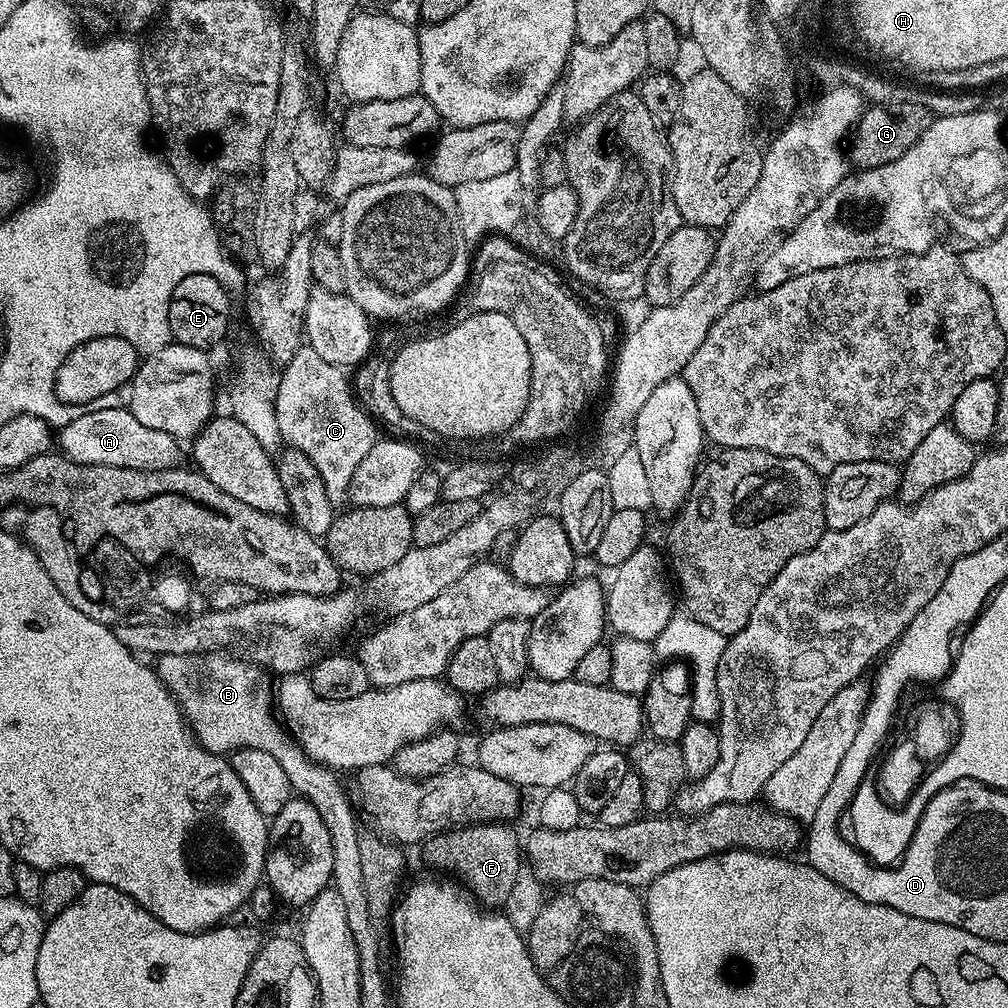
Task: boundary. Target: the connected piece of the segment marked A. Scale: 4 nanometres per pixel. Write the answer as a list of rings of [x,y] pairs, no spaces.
[[[100,407],[81,411],[78,418],[59,429],[59,451],[66,459],[79,464],[122,466],[130,470],[166,470],[181,463],[176,437],[162,430],[150,430],[150,426],[142,426],[142,422],[138,422],[138,418],[134,418],[127,407]]]

